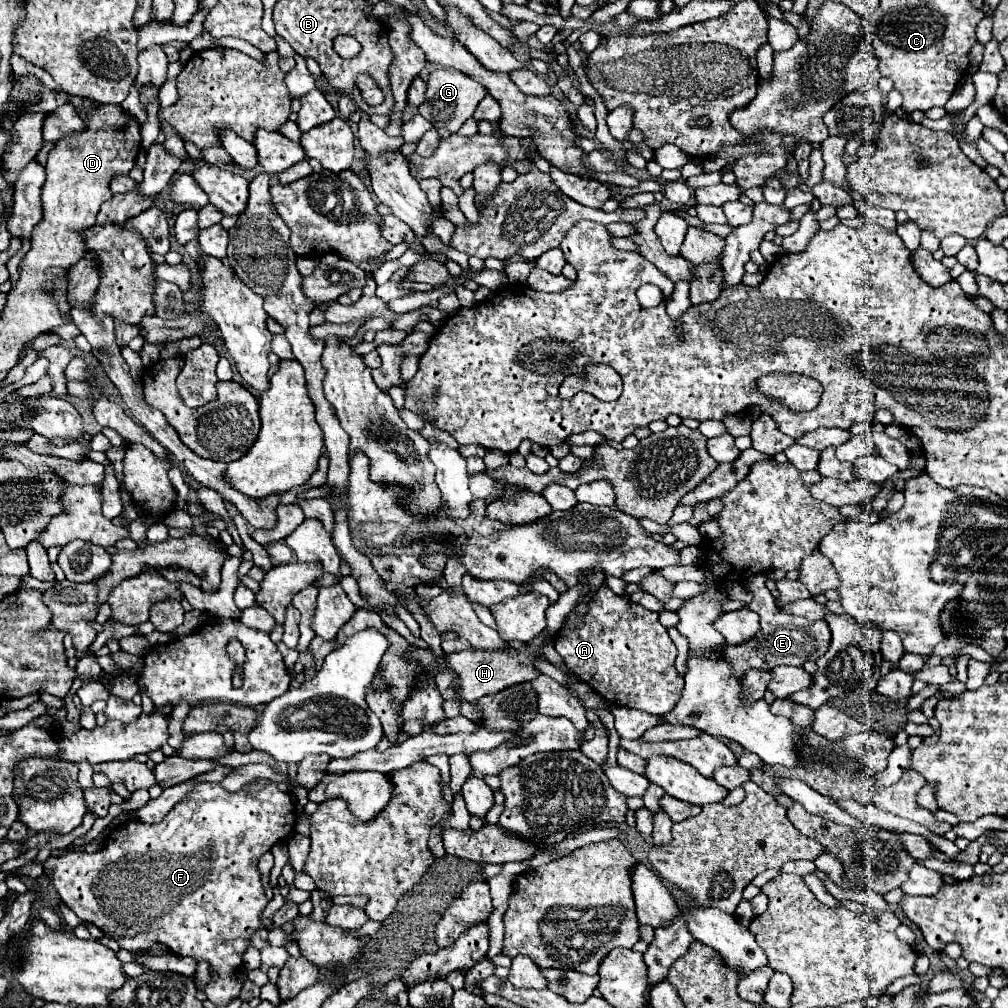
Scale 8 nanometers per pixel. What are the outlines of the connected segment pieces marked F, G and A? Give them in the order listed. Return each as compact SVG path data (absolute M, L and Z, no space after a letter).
M200 782L194 786L194 790L188 794L188 798L184 798L182 802L178 802L170 812L168 816L158 822L158 824L146 824L146 822L140 822L140 820L126 820L124 824L120 824L118 828L114 828L110 832L110 836L106 838L104 846L98 850L98 852L80 852L80 850L74 850L74 852L68 852L60 858L48 858L46 860L46 868L52 872L52 882L54 882L54 888L58 890L62 902L82 920L82 922L88 922L88 924L94 924L98 926L106 936L114 938L120 948L128 950L128 952L138 952L138 954L144 954L152 948L152 944L162 944L166 946L170 952L174 952L176 956L190 956L194 960L206 960L210 964L210 972L216 974L216 978L212 978L208 984L198 984L196 982L196 988L202 990L206 994L206 998L214 1004L214 1006L226 1006L230 1004L232 1000L240 998L240 992L242 992L242 980L236 980L236 972L242 968L242 954L246 952L248 948L248 938L260 928L260 914L264 910L264 906L268 904L266 896L264 896L264 888L262 888L262 882L260 882L260 872L258 872L258 860L264 852L268 852L274 844L278 844L280 840L284 840L292 830L294 830L294 824L296 824L296 812L294 812L294 802L292 802L292 796L290 796L290 790L284 790L280 788L278 784L274 782L266 782L266 784L256 784L249 788L242 788L238 792L226 792L220 784L212 784L212 782Z
M438 68L430 74L428 78L428 90L426 90L426 100L418 106L420 116L424 116L434 128L448 128L450 132L458 132L460 126L474 114L474 108L478 102L486 96L486 88L482 84L470 80L458 70L444 70Z
M600 586L598 592L594 592L582 624L564 630L554 648L564 658L570 672L610 704L660 716L674 708L682 696L684 680L674 668L676 646L668 630L658 622L658 614L628 598L616 596L608 586Z

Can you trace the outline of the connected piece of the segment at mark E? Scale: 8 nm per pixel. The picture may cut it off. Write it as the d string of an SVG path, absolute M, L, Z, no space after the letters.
M764 573L750 576L750 580L746 580L746 588L754 594L754 600L750 602L750 608L760 616L760 632L756 634L756 638L730 646L724 644L722 650L718 650L718 654L732 664L732 672L734 676L744 676L748 672L748 668L756 668L756 670L772 670L776 666L788 664L788 666L802 666L806 660L816 660L820 658L828 644L830 644L830 630L828 624L822 620L812 622L800 616L792 616L786 614L782 610L772 608L772 596L770 590L764 586L766 576Z

